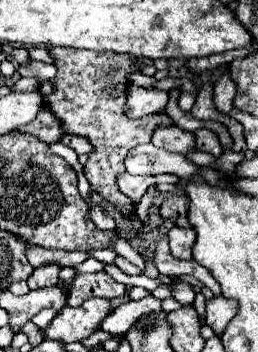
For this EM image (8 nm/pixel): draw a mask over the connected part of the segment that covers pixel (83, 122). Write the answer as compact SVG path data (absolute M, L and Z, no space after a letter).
M49 47L53 63L57 67L53 83L53 93L43 95L43 103L61 123L63 131L83 135L91 145L93 151L83 167L85 177L89 179L95 193L99 193L107 203L115 205L123 219L131 219L135 211L135 201L119 191L117 175L125 173L125 157L127 153L143 143L149 143L153 131L163 125L175 125L169 115L155 115L147 119L129 119L123 113L129 77L131 73L141 71L143 65L153 65L151 59L139 59L133 55L117 55L117 53L95 53L95 51L79 51L79 49L65 49L65 47Z

